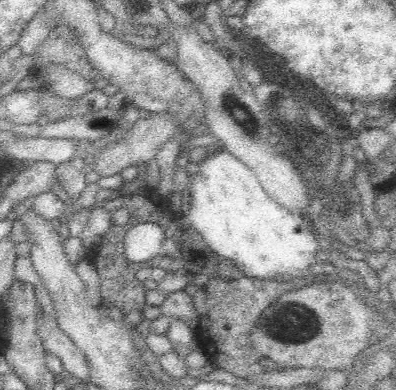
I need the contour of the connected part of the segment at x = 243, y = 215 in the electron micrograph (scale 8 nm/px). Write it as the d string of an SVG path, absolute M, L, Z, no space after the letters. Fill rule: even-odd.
M218 146L210 149L200 163L199 171L191 173L190 209L187 223L203 238L206 246L221 259L232 260L248 276L274 279L278 275L304 275L325 240L312 231L310 223L278 207L262 190L255 173L230 152Z

